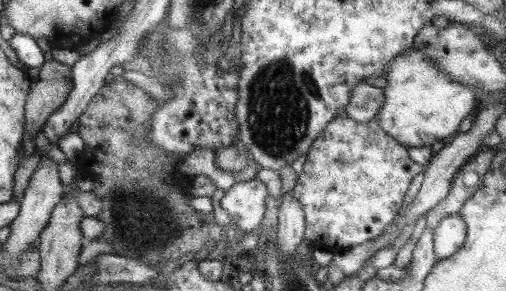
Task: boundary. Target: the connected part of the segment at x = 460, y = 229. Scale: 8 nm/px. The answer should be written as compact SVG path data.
M459 213L451 214L440 221L434 230L435 255L445 259L463 247L467 239L467 224Z

